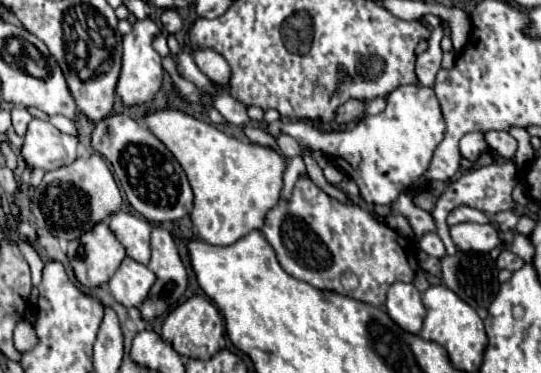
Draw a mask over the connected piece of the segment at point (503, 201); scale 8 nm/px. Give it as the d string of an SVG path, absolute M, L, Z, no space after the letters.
M503 161L503 163L491 163L487 167L475 169L475 171L467 173L467 175L459 177L455 183L451 183L447 187L447 191L439 197L437 207L435 207L435 211L431 215L433 215L433 219L437 223L437 233L439 233L448 255L454 255L457 248L450 237L447 215L459 205L467 205L467 207L485 211L489 215L495 215L499 211L515 211L515 201L513 201L511 193L513 193L513 187L517 185L517 181L519 181L519 169L515 167L515 163L513 161Z

